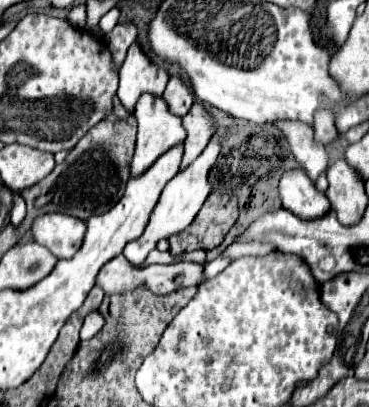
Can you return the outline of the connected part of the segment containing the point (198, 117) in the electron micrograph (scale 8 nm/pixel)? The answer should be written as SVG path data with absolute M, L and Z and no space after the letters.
M193 103L191 111L183 117L183 129L187 131L187 139L185 139L185 151L179 169L185 169L207 147L211 135L215 133L215 121L203 111L199 103Z

